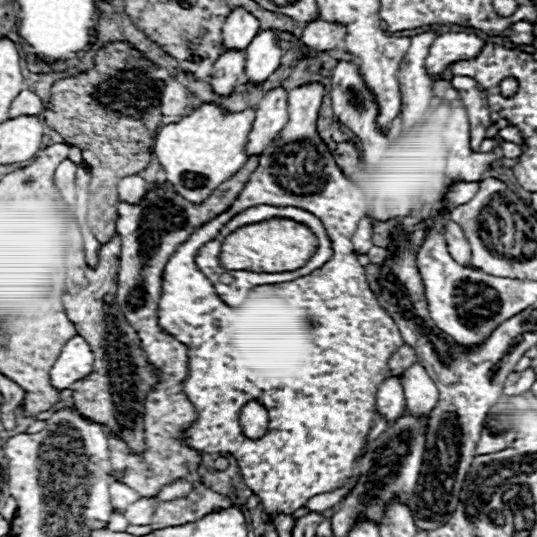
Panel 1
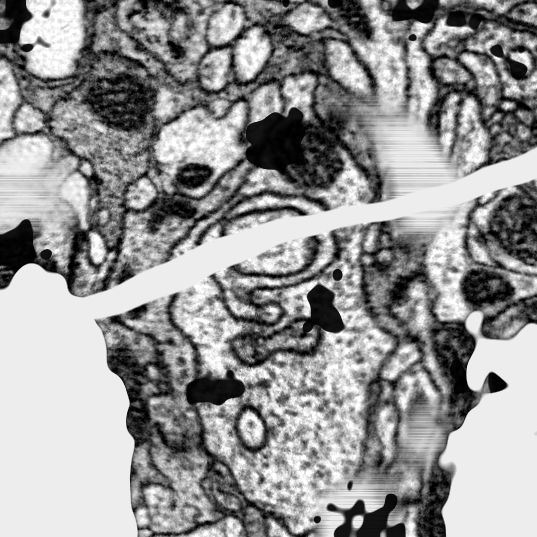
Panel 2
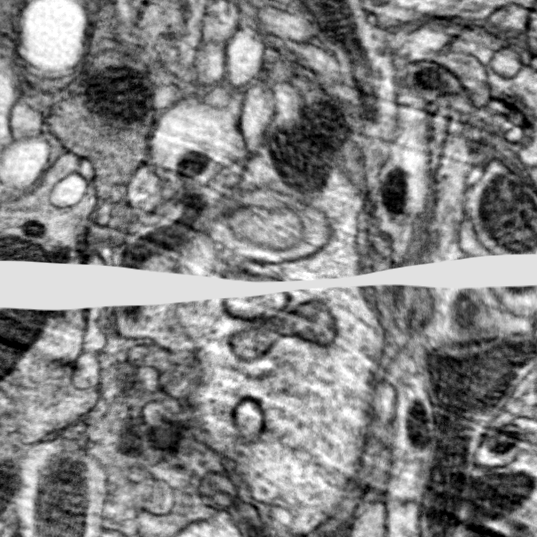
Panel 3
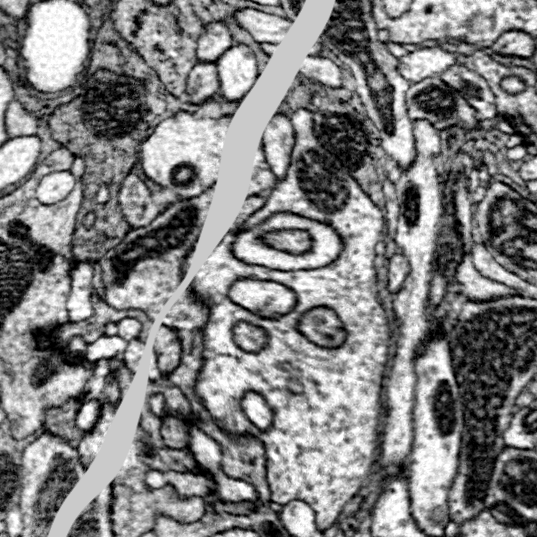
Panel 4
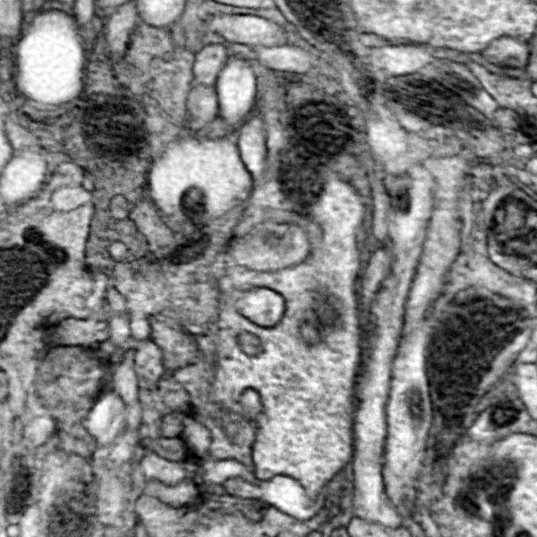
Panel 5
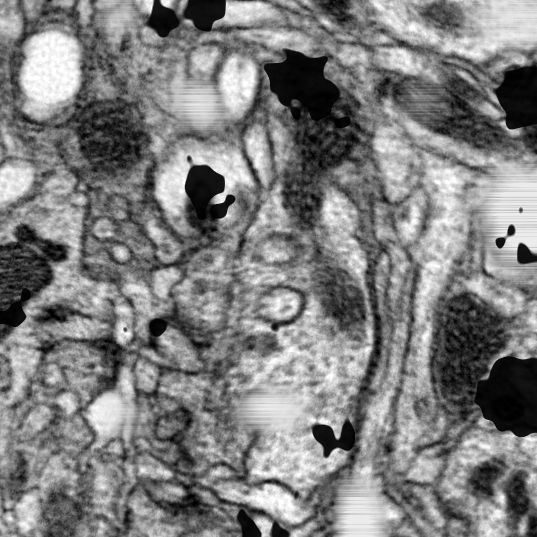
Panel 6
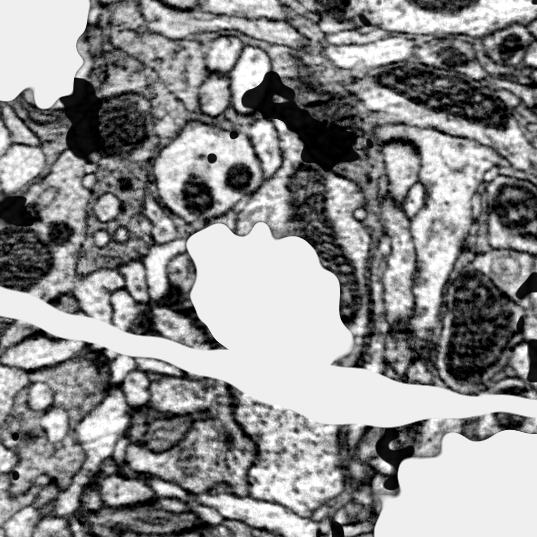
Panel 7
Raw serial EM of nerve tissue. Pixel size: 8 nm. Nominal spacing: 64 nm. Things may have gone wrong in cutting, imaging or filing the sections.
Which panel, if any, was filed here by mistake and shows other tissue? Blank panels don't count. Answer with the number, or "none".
none

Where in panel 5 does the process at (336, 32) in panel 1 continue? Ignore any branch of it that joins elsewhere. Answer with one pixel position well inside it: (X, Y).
(255, 32)

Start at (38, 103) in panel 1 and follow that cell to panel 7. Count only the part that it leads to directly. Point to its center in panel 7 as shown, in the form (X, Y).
(20, 134)

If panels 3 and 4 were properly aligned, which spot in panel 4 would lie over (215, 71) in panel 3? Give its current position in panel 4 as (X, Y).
(210, 81)

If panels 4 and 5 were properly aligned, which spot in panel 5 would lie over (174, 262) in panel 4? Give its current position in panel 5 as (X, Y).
(184, 276)

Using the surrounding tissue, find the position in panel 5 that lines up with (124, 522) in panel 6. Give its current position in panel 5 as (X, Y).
(132, 528)

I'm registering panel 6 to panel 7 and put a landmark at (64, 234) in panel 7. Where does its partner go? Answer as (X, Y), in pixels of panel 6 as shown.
(60, 251)

